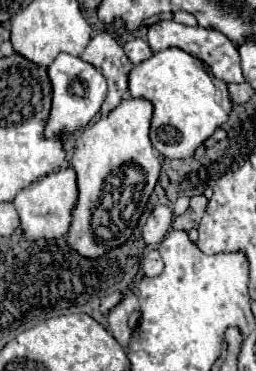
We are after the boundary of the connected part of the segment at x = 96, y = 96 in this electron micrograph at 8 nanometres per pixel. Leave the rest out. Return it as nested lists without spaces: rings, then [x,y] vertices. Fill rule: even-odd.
[[[60,53],[54,59],[54,63],[48,67],[48,77],[52,83],[52,109],[46,121],[44,137],[48,139],[58,137],[66,141],[68,137],[72,137],[78,129],[86,127],[98,115],[106,99],[106,79],[90,63],[82,61],[80,57],[68,55],[68,53]]]

